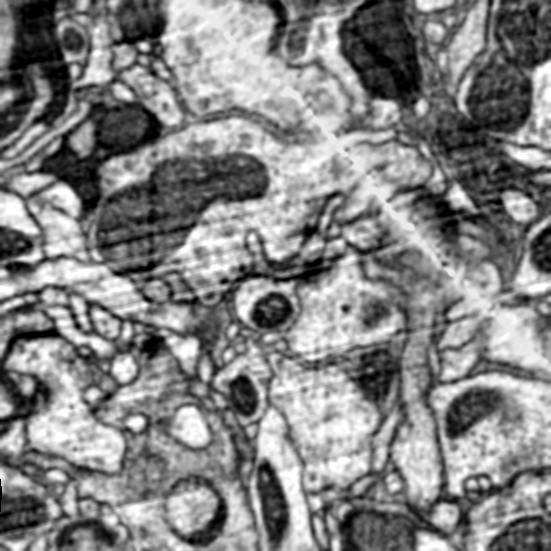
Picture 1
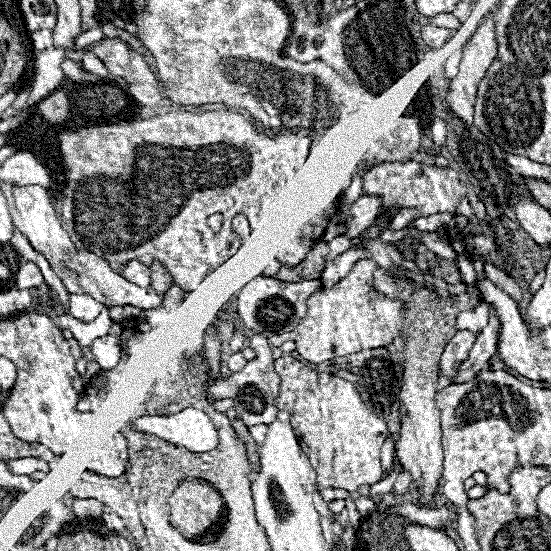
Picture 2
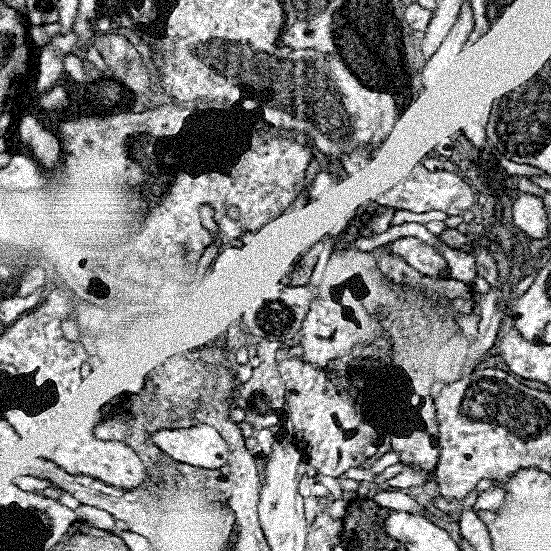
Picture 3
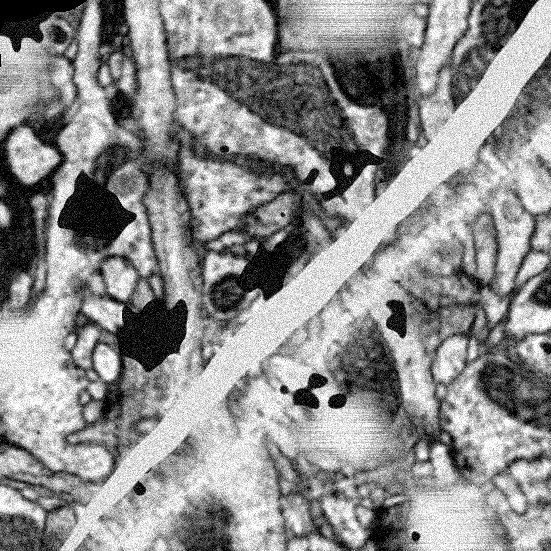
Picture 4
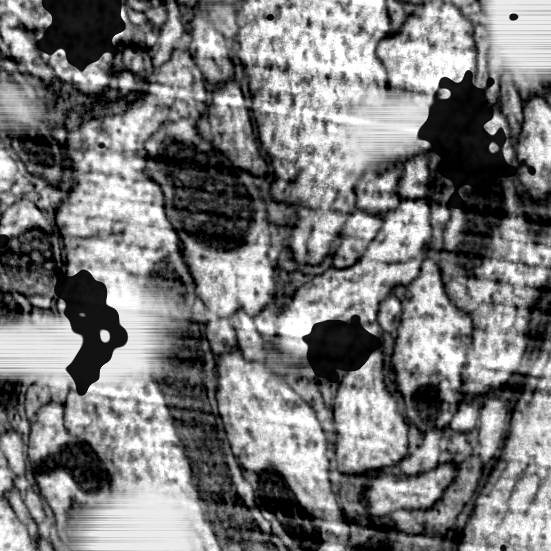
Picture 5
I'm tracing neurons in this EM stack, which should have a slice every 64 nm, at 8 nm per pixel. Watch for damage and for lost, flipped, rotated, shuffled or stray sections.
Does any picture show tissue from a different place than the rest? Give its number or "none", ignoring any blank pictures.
5

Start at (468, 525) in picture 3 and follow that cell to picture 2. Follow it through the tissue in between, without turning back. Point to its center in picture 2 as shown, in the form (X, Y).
(493, 424)

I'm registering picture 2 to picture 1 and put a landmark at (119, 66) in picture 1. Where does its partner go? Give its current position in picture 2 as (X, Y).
(90, 39)

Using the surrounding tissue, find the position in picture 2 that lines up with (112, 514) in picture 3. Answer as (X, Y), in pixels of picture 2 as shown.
(104, 503)

